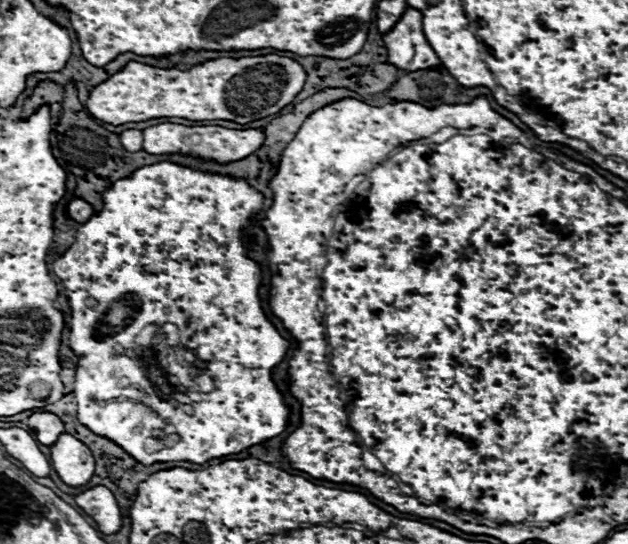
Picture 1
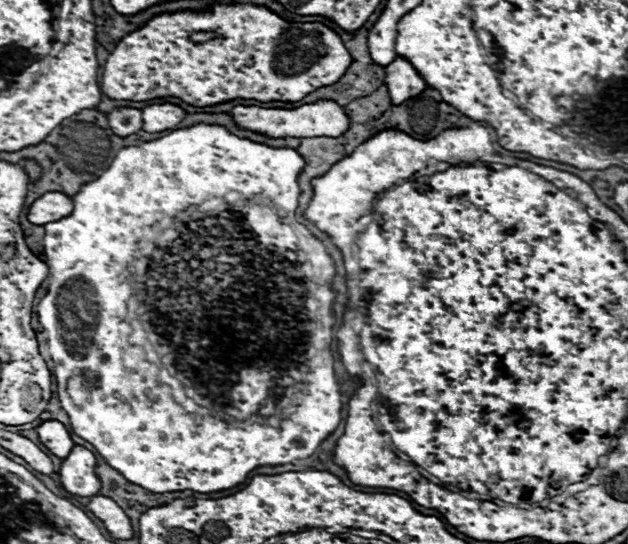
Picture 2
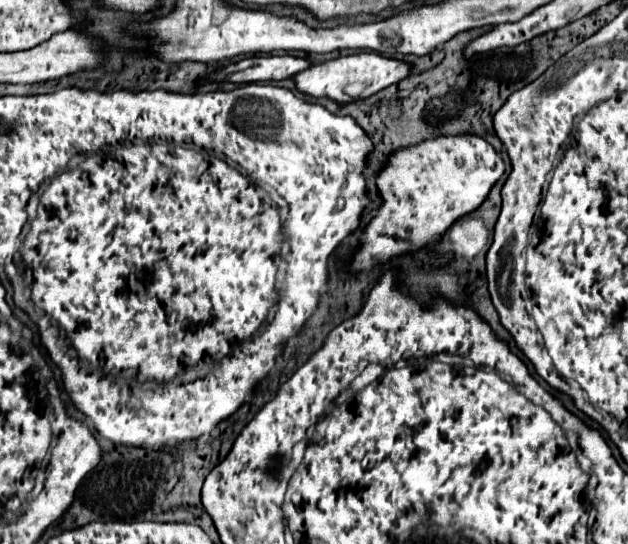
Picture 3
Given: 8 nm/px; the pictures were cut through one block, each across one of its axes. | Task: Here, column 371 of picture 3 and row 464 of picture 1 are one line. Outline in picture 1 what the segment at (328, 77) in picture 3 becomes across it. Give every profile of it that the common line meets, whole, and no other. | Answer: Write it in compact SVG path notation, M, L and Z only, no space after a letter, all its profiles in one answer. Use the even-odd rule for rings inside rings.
M62 434L50 446L52 468L66 486L84 486L94 476L94 456L72 434Z

